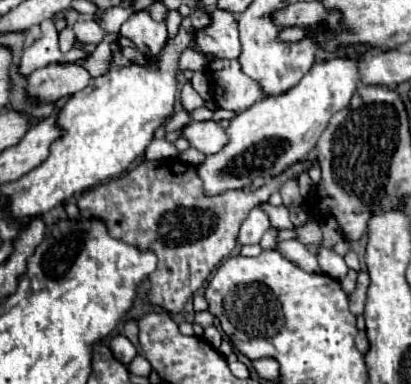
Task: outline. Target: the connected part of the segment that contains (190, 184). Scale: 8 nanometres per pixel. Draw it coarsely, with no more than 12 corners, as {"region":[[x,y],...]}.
{"region":[[143,160],[83,192],[81,216],[157,254],[149,298],[169,312],[233,252],[257,190],[207,196],[197,166]]}

